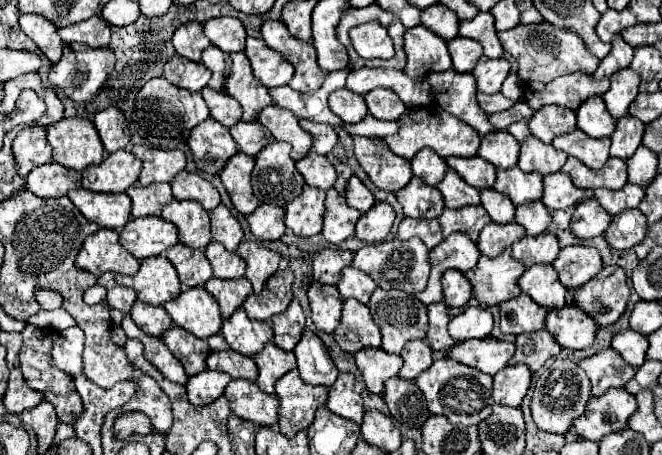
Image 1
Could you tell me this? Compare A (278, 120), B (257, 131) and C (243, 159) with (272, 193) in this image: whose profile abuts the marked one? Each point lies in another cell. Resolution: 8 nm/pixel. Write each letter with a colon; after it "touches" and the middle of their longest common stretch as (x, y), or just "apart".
A: touches (290, 147)
B: touches (263, 147)
C: touches (251, 184)

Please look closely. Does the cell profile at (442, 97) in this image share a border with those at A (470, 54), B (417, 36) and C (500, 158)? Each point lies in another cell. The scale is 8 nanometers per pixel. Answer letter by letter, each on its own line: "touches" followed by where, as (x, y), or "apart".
A: touches (461, 73)
B: touches (438, 71)
C: touches (489, 134)

